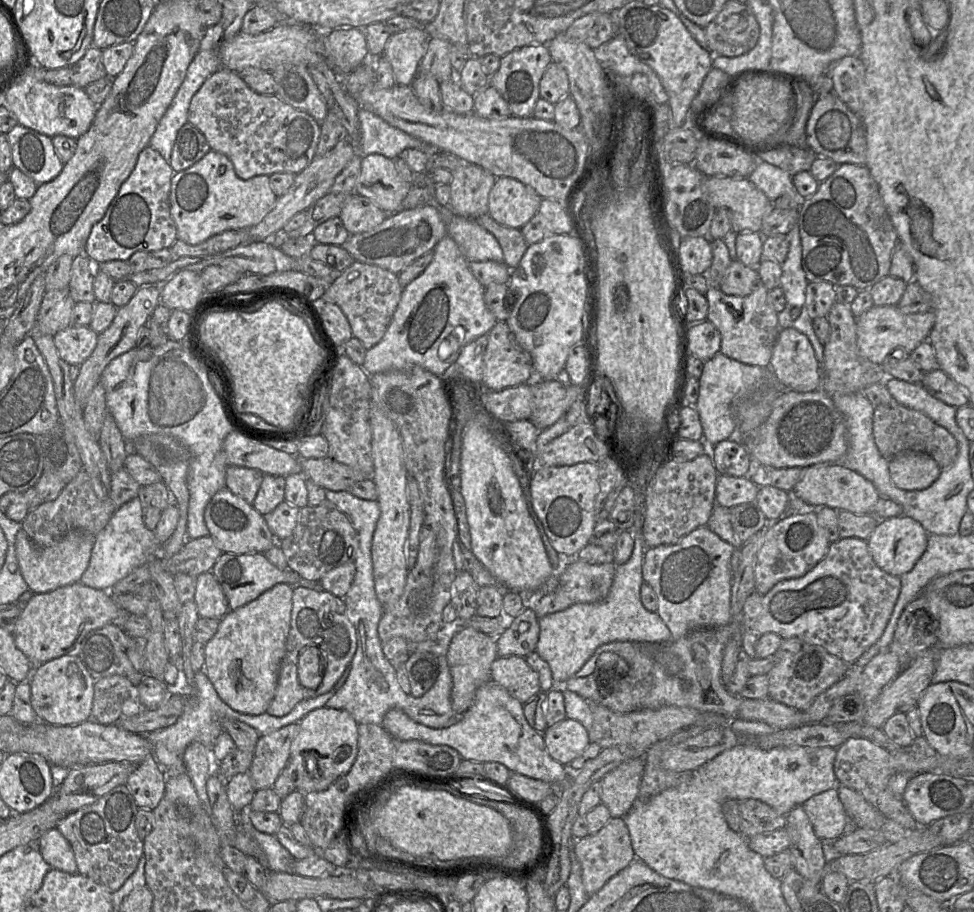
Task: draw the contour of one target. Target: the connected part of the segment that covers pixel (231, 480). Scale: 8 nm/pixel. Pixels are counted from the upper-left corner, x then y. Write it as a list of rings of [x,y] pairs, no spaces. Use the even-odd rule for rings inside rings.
[[[228,466],[226,469],[226,487],[251,505],[263,478],[264,474],[255,469],[240,466]]]

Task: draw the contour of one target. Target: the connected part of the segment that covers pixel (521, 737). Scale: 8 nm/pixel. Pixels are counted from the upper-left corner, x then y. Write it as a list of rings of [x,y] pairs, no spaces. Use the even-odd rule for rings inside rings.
[[[489,681],[480,686],[472,705],[456,724],[442,729],[432,729],[413,721],[401,709],[390,709],[381,726],[396,740],[419,740],[432,745],[447,745],[460,754],[462,759],[499,762],[511,772],[552,784],[566,780],[567,766],[553,759],[545,745],[543,733],[532,728],[525,718],[523,704],[504,687]]]

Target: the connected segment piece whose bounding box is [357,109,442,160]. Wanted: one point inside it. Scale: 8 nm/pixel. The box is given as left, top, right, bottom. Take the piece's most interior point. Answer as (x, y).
(377, 136)

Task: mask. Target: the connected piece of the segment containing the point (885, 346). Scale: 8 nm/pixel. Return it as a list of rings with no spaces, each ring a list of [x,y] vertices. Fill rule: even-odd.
[[[896,305],[873,306],[856,318],[857,344],[861,354],[877,365],[889,363],[889,360],[909,358],[910,353],[923,341],[935,324],[933,311],[925,313],[902,313]]]

